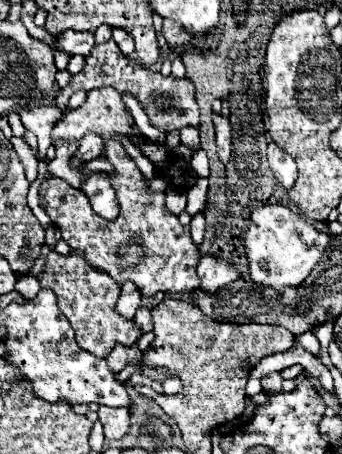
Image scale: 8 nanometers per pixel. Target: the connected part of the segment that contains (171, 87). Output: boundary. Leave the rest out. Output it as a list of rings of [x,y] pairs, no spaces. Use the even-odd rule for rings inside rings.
[[[108,40],[104,44],[96,44],[92,48],[92,52],[86,56],[84,70],[74,74],[70,84],[72,84],[74,90],[68,90],[68,86],[66,86],[66,88],[62,88],[58,92],[56,106],[60,110],[66,110],[66,102],[70,98],[70,94],[76,92],[76,88],[88,92],[88,90],[94,90],[94,88],[112,86],[112,88],[116,88],[122,94],[132,94],[140,102],[144,112],[148,114],[150,124],[154,128],[162,130],[162,132],[172,132],[172,130],[184,128],[184,126],[194,126],[194,128],[200,126],[200,110],[198,110],[196,98],[194,98],[194,84],[188,78],[172,78],[172,76],[164,78],[160,72],[152,72],[148,68],[142,68],[136,60],[126,58],[120,52],[120,48],[116,46],[114,40]],[[174,94],[176,94],[176,100],[174,100]],[[174,120],[178,120],[176,122],[178,128],[174,126]]]

